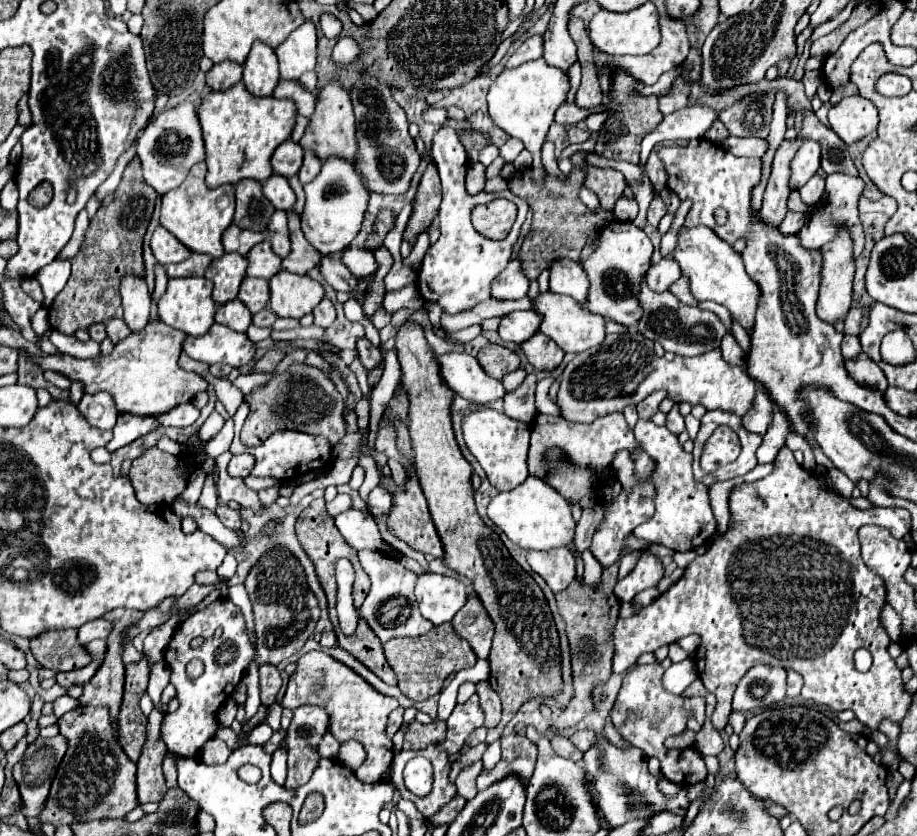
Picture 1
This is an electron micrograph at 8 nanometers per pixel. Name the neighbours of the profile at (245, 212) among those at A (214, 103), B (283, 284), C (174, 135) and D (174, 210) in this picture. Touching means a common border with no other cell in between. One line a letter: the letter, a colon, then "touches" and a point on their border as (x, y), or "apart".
A: touches (249, 178)
B: apart
C: apart
D: touches (234, 203)

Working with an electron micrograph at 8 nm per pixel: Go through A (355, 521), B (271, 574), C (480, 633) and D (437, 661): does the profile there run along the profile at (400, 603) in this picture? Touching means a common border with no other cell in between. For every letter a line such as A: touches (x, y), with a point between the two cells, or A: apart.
A: touches (377, 551)
B: apart
C: apart
D: touches (409, 636)

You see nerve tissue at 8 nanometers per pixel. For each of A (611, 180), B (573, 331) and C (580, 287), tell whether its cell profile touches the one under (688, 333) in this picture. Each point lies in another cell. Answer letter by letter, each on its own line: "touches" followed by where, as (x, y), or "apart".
A: apart
B: apart
C: apart

